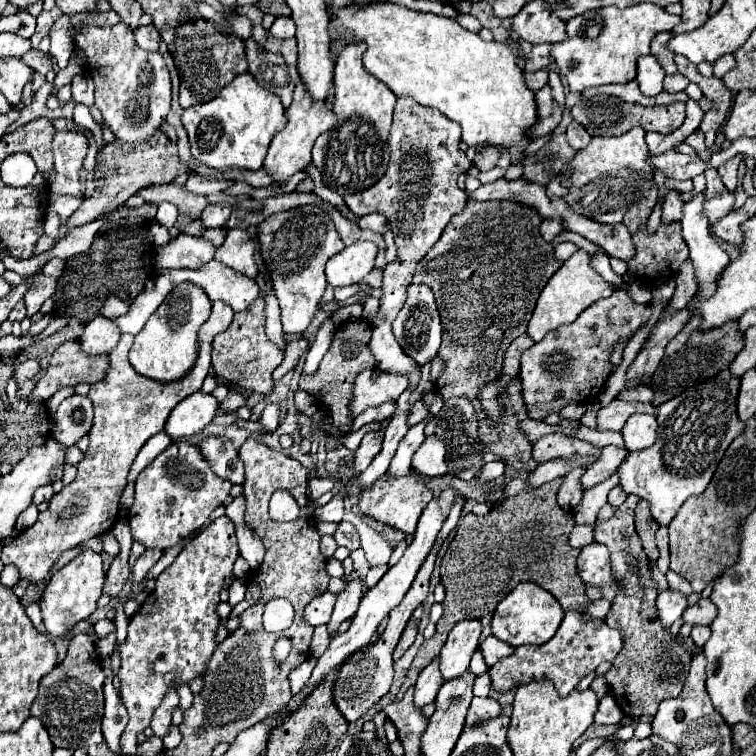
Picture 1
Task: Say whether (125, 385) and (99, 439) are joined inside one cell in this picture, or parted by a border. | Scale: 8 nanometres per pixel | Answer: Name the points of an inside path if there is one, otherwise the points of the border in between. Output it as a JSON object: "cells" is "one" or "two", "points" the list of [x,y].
{"cells":"one","points":[[116,413]]}

